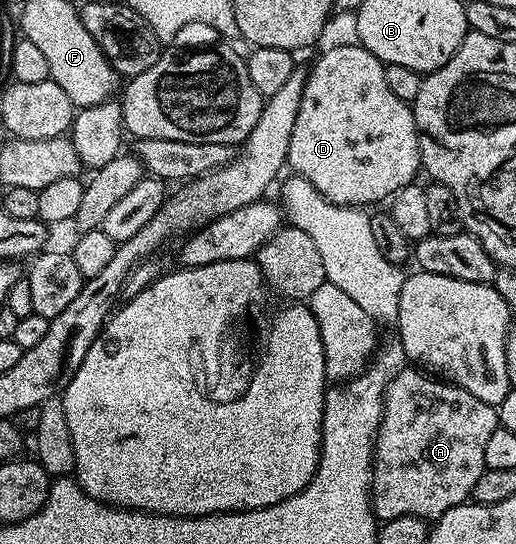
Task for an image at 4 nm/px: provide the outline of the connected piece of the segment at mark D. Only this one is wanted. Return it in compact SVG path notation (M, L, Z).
M353 42L346 43L343 47L330 47L314 63L314 68L309 68L304 85L304 93L300 101L300 109L296 113L296 129L292 129L292 145L290 146L289 166L293 174L303 175L329 203L336 204L337 207L357 207L365 208L365 203L378 203L381 199L389 200L398 194L401 187L407 187L409 183L415 182L420 175L422 167L422 151L418 148L418 127L414 124L414 113L411 104L404 102L392 89L388 89L388 81L384 81L386 68L378 58L368 49L361 45L355 45Z

